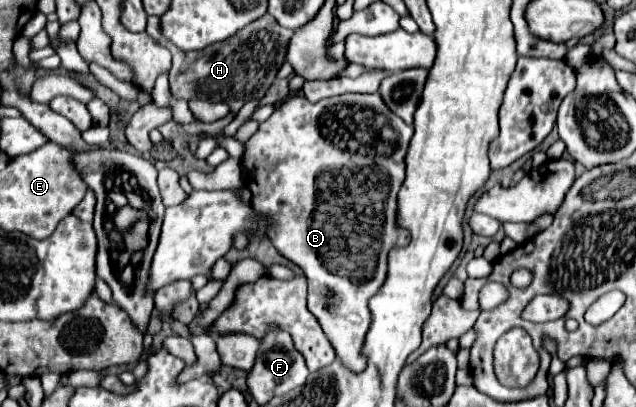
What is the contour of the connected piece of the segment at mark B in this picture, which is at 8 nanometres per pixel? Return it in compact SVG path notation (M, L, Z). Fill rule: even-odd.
M373 92L373 94L341 94L341 96L331 96L331 98L319 100L317 104L311 104L305 96L297 94L297 96L287 98L281 106L277 106L277 110L271 114L271 118L265 120L259 126L259 130L247 140L249 146L245 146L245 162L241 162L243 164L243 184L253 194L251 206L261 216L261 220L265 222L265 228L269 232L267 238L271 240L271 244L277 248L277 252L281 256L285 256L287 260L291 260L293 264L297 264L303 270L303 274L307 278L307 284L309 284L307 308L319 320L327 340L335 348L337 360L341 360L341 364L345 364L353 372L361 372L367 366L365 352L363 352L363 342L365 342L365 334L371 326L369 298L377 294L377 290L383 286L383 282L387 278L389 250L405 246L409 242L409 232L397 224L397 192L399 192L399 188L405 180L405 154L407 154L407 148L409 148L411 136L413 136L413 128L407 126L401 118L397 118L385 106L385 102L381 102L381 96L377 92ZM321 134L335 134L339 138L327 140Z

